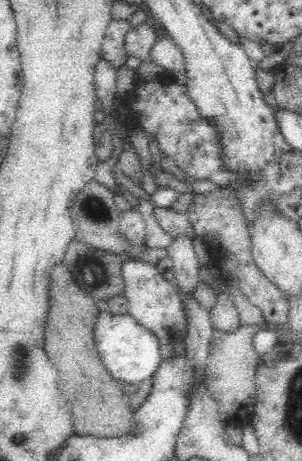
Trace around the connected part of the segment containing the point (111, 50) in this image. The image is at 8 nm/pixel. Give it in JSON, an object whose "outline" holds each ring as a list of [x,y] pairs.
{"outline":[[[115,20],[109,23],[102,44],[102,58],[118,71],[125,66],[127,57],[130,55],[126,49],[126,36],[131,25],[128,20]]]}

